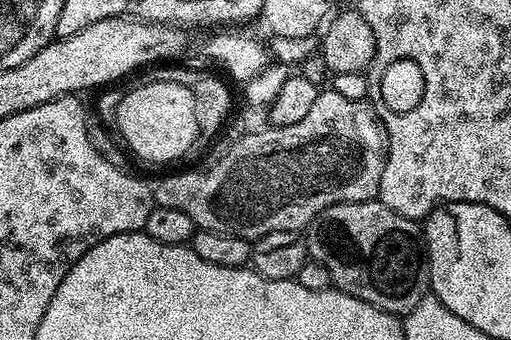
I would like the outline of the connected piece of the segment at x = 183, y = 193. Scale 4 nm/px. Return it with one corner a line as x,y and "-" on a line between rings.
324,89
321,90
319,97
314,101
310,113
306,113
306,117
302,117
302,121
285,127
268,125
265,128
265,131
252,131
249,135
242,136
213,167
208,167
205,171
176,171
173,175
164,175
160,180
155,180
155,202
166,209
179,209
182,213
186,213
186,217
190,217
190,221
194,221
199,230
217,231
218,233
226,233
234,237
255,241
261,239
263,235
278,233
279,231
303,232
311,223
313,217
318,213
322,213
322,209
330,209
330,205
357,203
367,199
376,199
379,196
382,169
386,165
386,157
388,156
388,135
384,131
384,124
376,115
375,106
371,102
350,101
346,97
340,96
339,93

